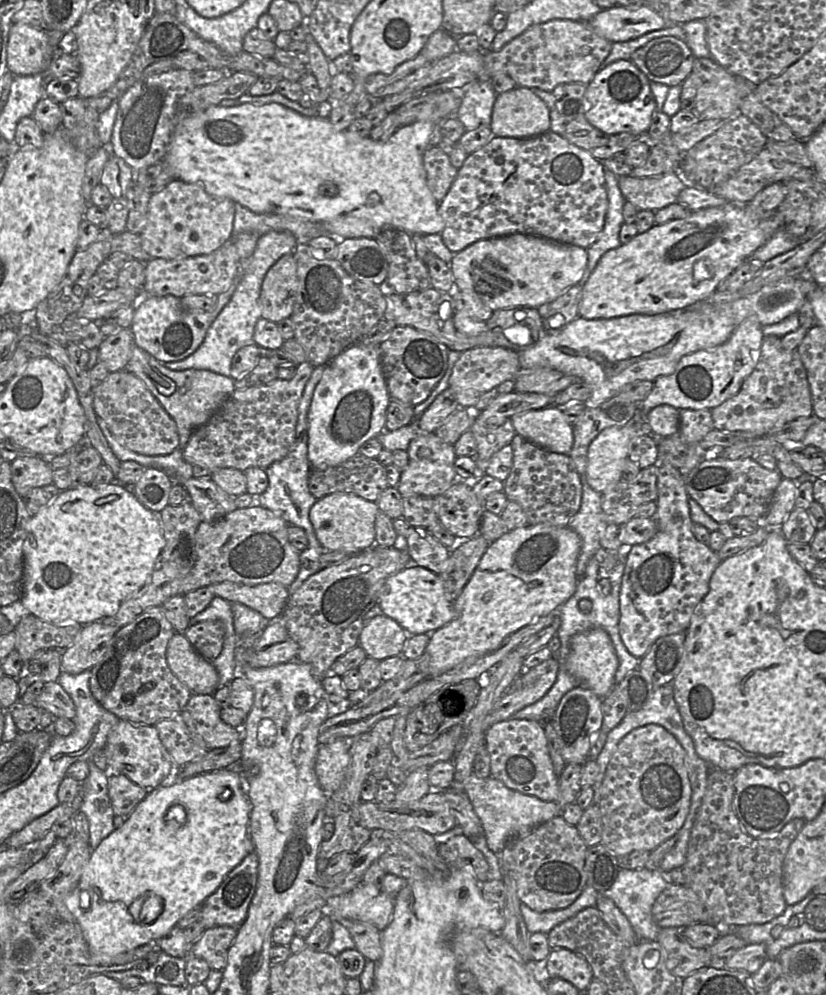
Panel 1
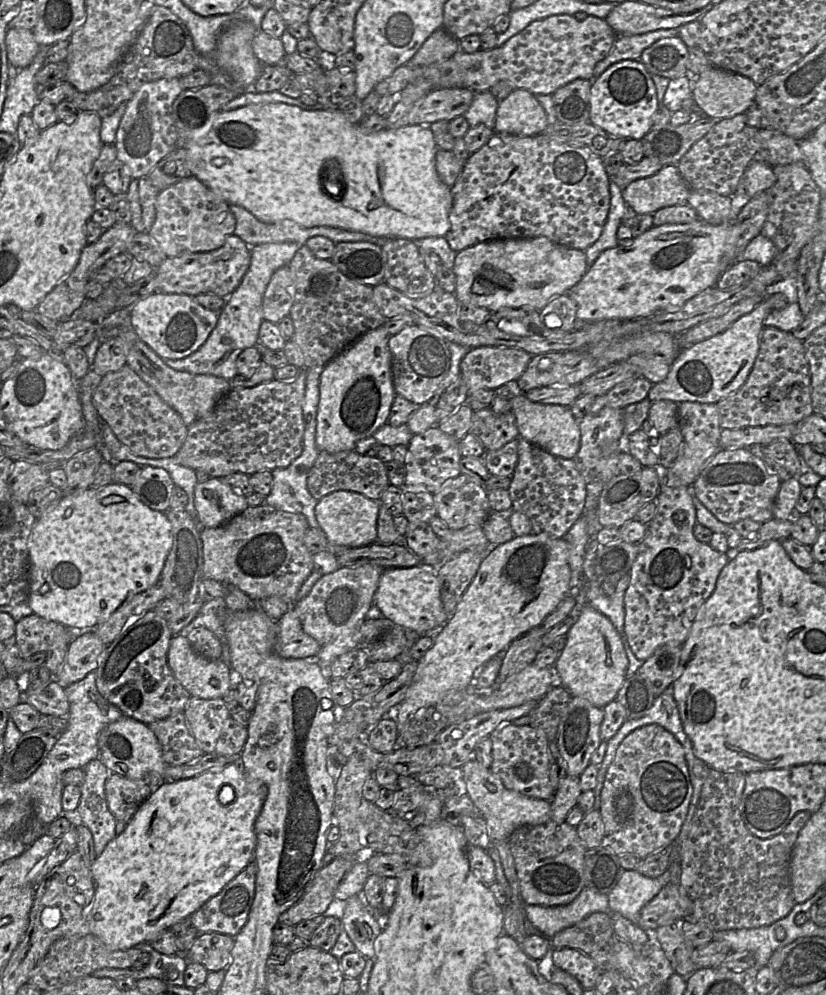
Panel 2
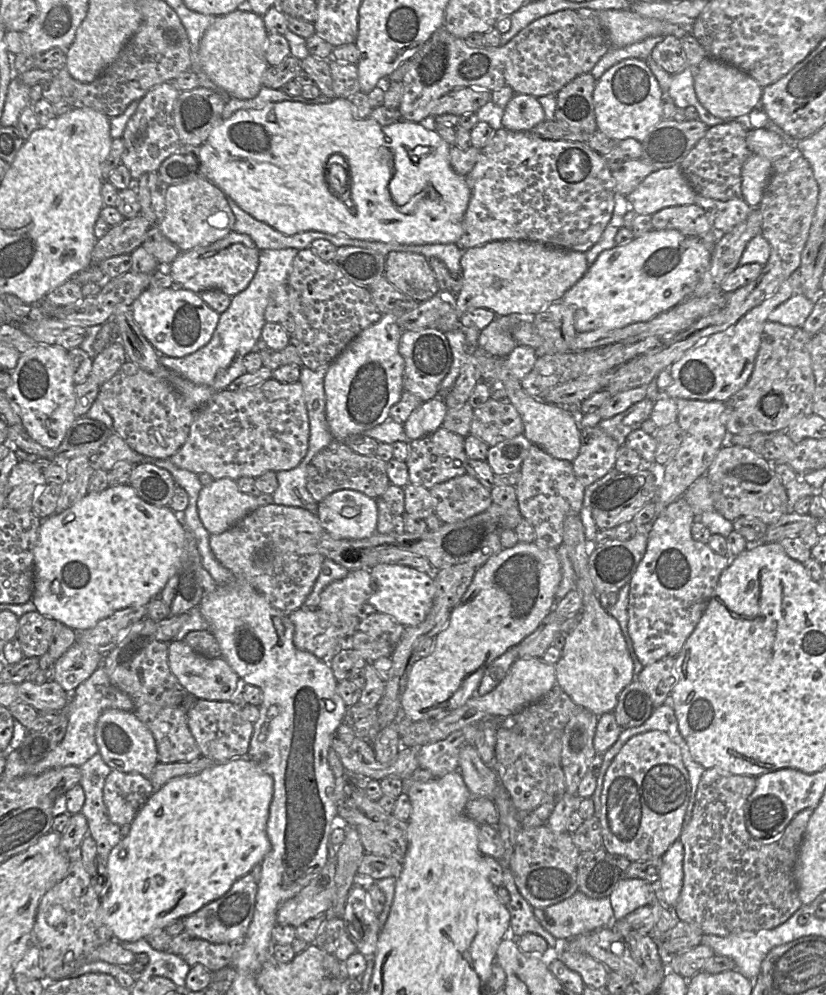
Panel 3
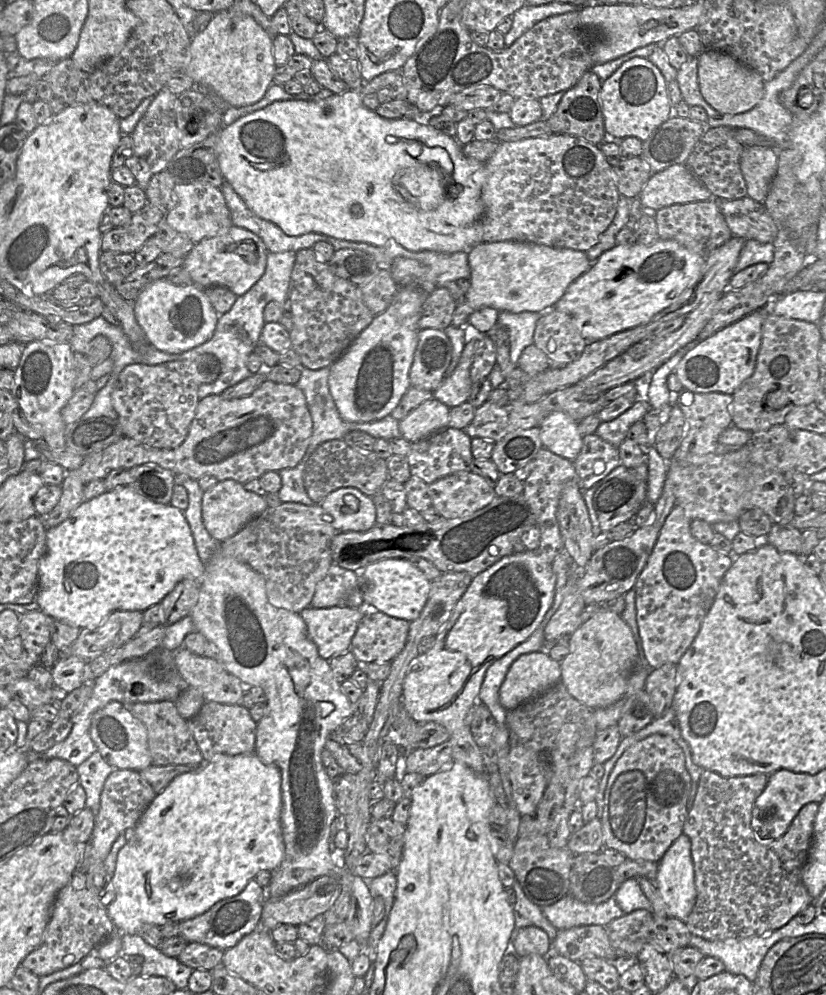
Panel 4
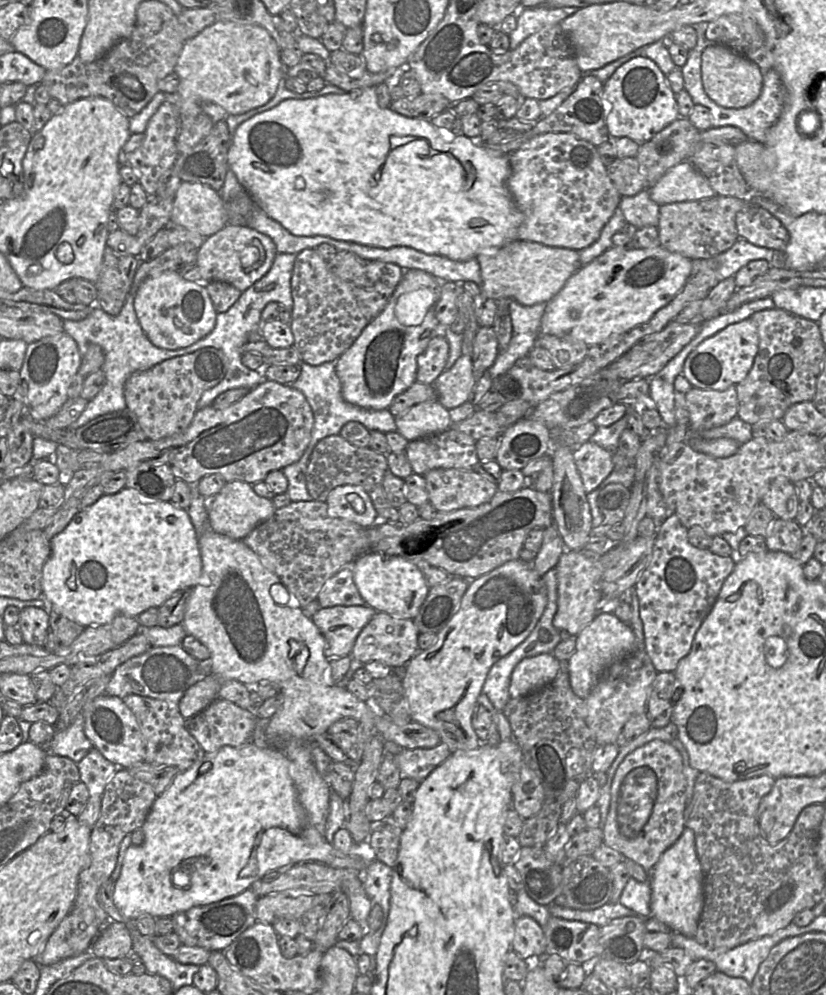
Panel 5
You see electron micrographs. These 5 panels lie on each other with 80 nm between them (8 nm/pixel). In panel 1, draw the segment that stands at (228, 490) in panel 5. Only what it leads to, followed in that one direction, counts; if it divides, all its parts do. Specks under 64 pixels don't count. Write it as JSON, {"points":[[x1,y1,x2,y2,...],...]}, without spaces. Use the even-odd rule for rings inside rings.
{"points":[[210,477,190,478,181,484,189,494,189,501,204,522,213,522,237,509,234,497,223,491]]}

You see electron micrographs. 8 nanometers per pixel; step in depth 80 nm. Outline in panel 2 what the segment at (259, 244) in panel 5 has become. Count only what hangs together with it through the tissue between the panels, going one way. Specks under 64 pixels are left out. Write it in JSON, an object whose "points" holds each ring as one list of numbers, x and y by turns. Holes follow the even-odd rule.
{"points":[[234,233,227,237,218,249,209,252,185,253,177,257,168,257,155,268,157,291,167,294,186,294,195,297,199,294,215,294,227,298,240,285,250,266,251,252,254,246,248,246]]}

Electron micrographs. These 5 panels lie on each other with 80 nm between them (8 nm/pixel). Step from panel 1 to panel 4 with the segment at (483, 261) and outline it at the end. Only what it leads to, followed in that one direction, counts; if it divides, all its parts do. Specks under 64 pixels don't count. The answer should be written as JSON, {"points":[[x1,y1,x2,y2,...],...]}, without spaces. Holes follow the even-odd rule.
{"points":[[520,241,479,243,468,250,468,263,471,286,454,311,454,327,466,327,469,316,482,307,511,313,545,312,592,264,584,251]]}

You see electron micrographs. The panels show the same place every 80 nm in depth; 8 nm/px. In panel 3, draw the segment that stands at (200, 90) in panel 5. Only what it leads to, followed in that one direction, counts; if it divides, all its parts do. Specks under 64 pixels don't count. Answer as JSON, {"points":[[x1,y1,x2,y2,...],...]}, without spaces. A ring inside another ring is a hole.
{"points":[[235,10,217,16,204,33,199,48,201,67,216,85,232,98,252,99,263,87,262,79,269,64,265,58,268,32,263,18,252,11]]}

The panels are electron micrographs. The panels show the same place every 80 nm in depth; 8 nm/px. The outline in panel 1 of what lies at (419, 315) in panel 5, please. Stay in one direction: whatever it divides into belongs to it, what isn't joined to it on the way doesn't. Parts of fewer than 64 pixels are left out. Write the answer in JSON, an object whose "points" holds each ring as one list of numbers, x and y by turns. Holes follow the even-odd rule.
{"points":[[355,343,331,360,317,384,309,407,307,422,308,461,311,469,325,470,359,454,360,447,385,430,386,412,391,401,380,363,379,345]]}

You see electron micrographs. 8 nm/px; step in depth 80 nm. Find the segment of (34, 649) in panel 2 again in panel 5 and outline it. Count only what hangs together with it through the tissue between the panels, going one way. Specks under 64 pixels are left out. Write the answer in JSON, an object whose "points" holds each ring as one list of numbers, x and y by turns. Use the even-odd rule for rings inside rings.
{"points":[[26,607,20,611,18,626,23,643,43,647,50,630,50,615,42,608]]}

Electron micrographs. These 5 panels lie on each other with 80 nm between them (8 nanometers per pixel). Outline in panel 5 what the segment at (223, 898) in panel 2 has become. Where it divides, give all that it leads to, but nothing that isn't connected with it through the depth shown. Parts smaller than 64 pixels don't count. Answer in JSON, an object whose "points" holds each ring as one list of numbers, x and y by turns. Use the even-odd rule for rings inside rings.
{"points":[[251,890,205,906,193,907,173,915,174,933,182,945,223,952,241,933,257,922,255,907,259,897]]}

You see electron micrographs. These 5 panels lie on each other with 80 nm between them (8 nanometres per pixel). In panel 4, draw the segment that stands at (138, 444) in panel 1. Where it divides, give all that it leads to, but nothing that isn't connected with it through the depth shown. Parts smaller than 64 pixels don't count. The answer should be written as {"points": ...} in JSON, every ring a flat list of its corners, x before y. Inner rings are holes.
{"points":[[213,354,158,365,126,366,112,392,112,405,118,413,124,437,151,448,174,449,180,446,186,439,196,414,200,401,199,387,214,382,220,372,220,361]]}

